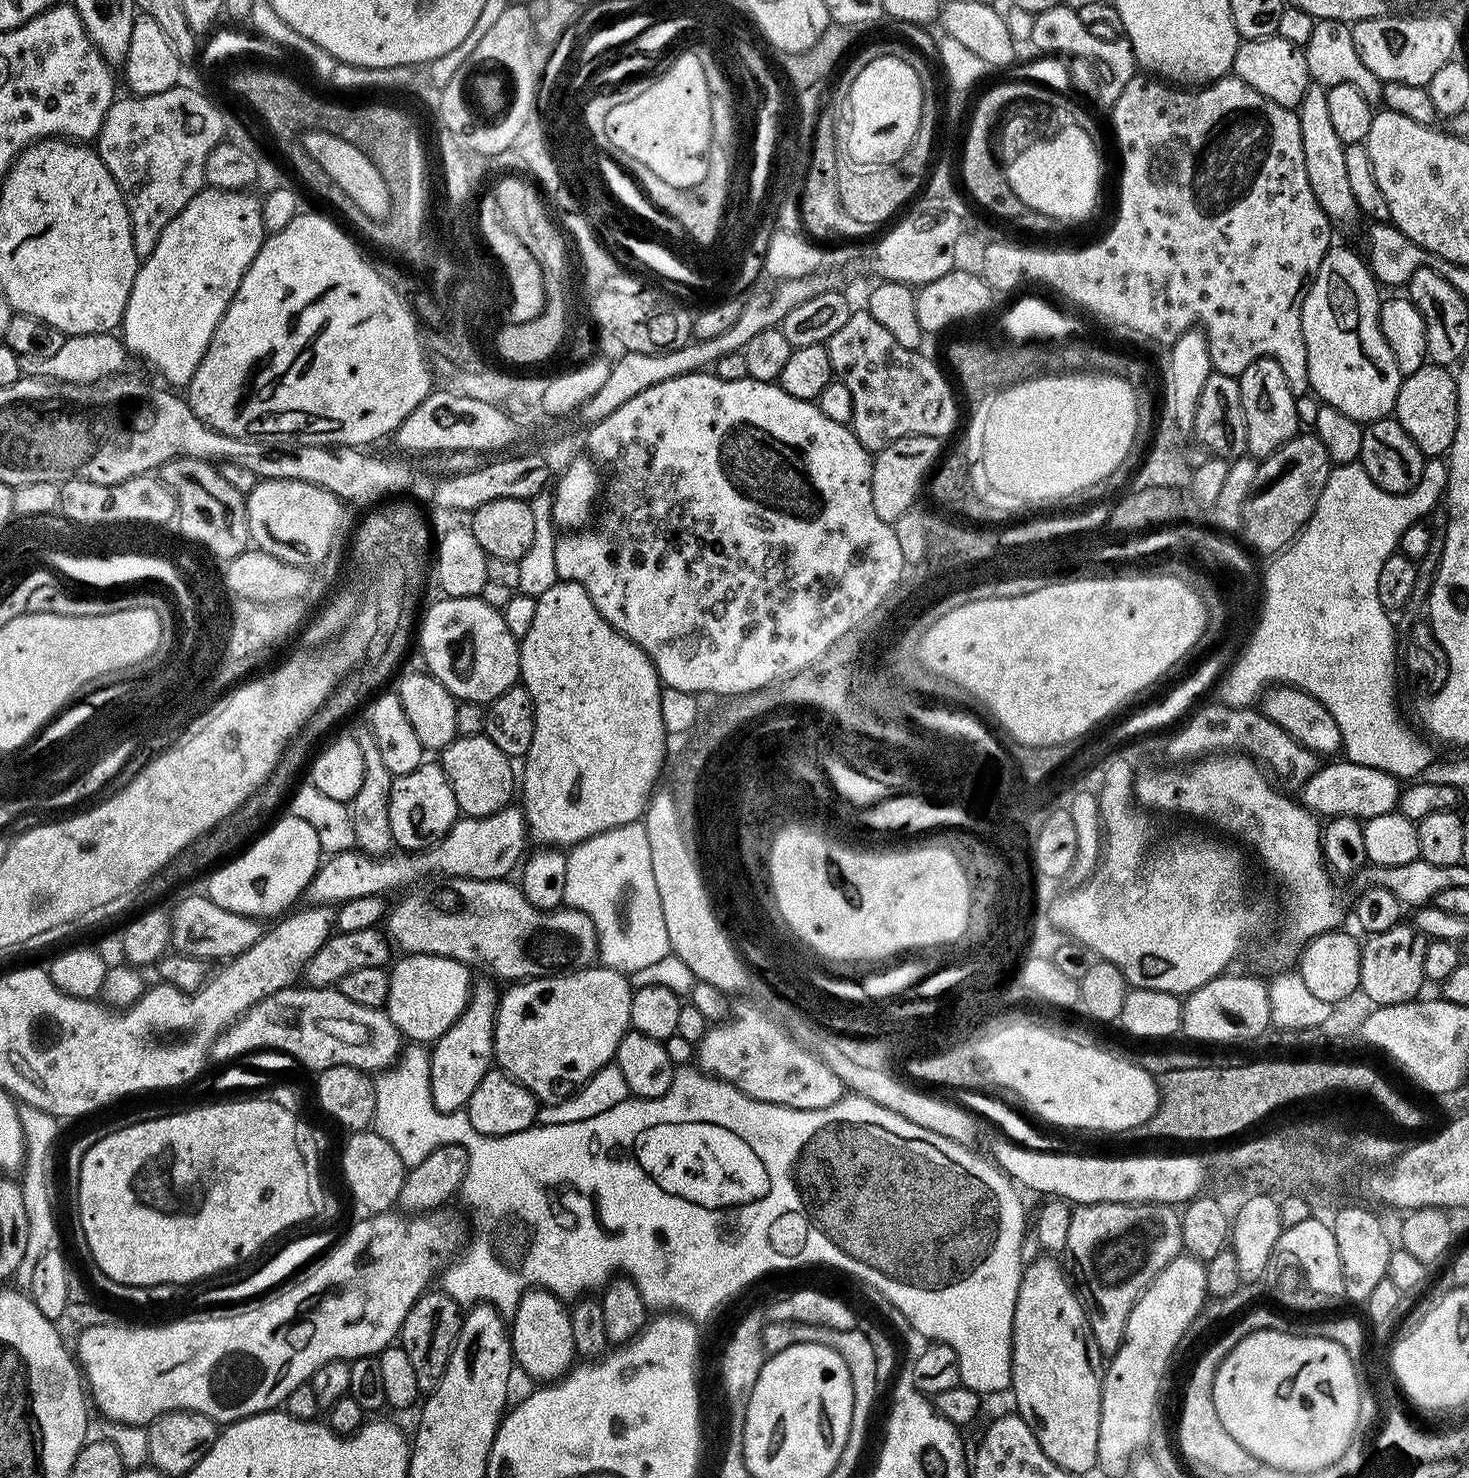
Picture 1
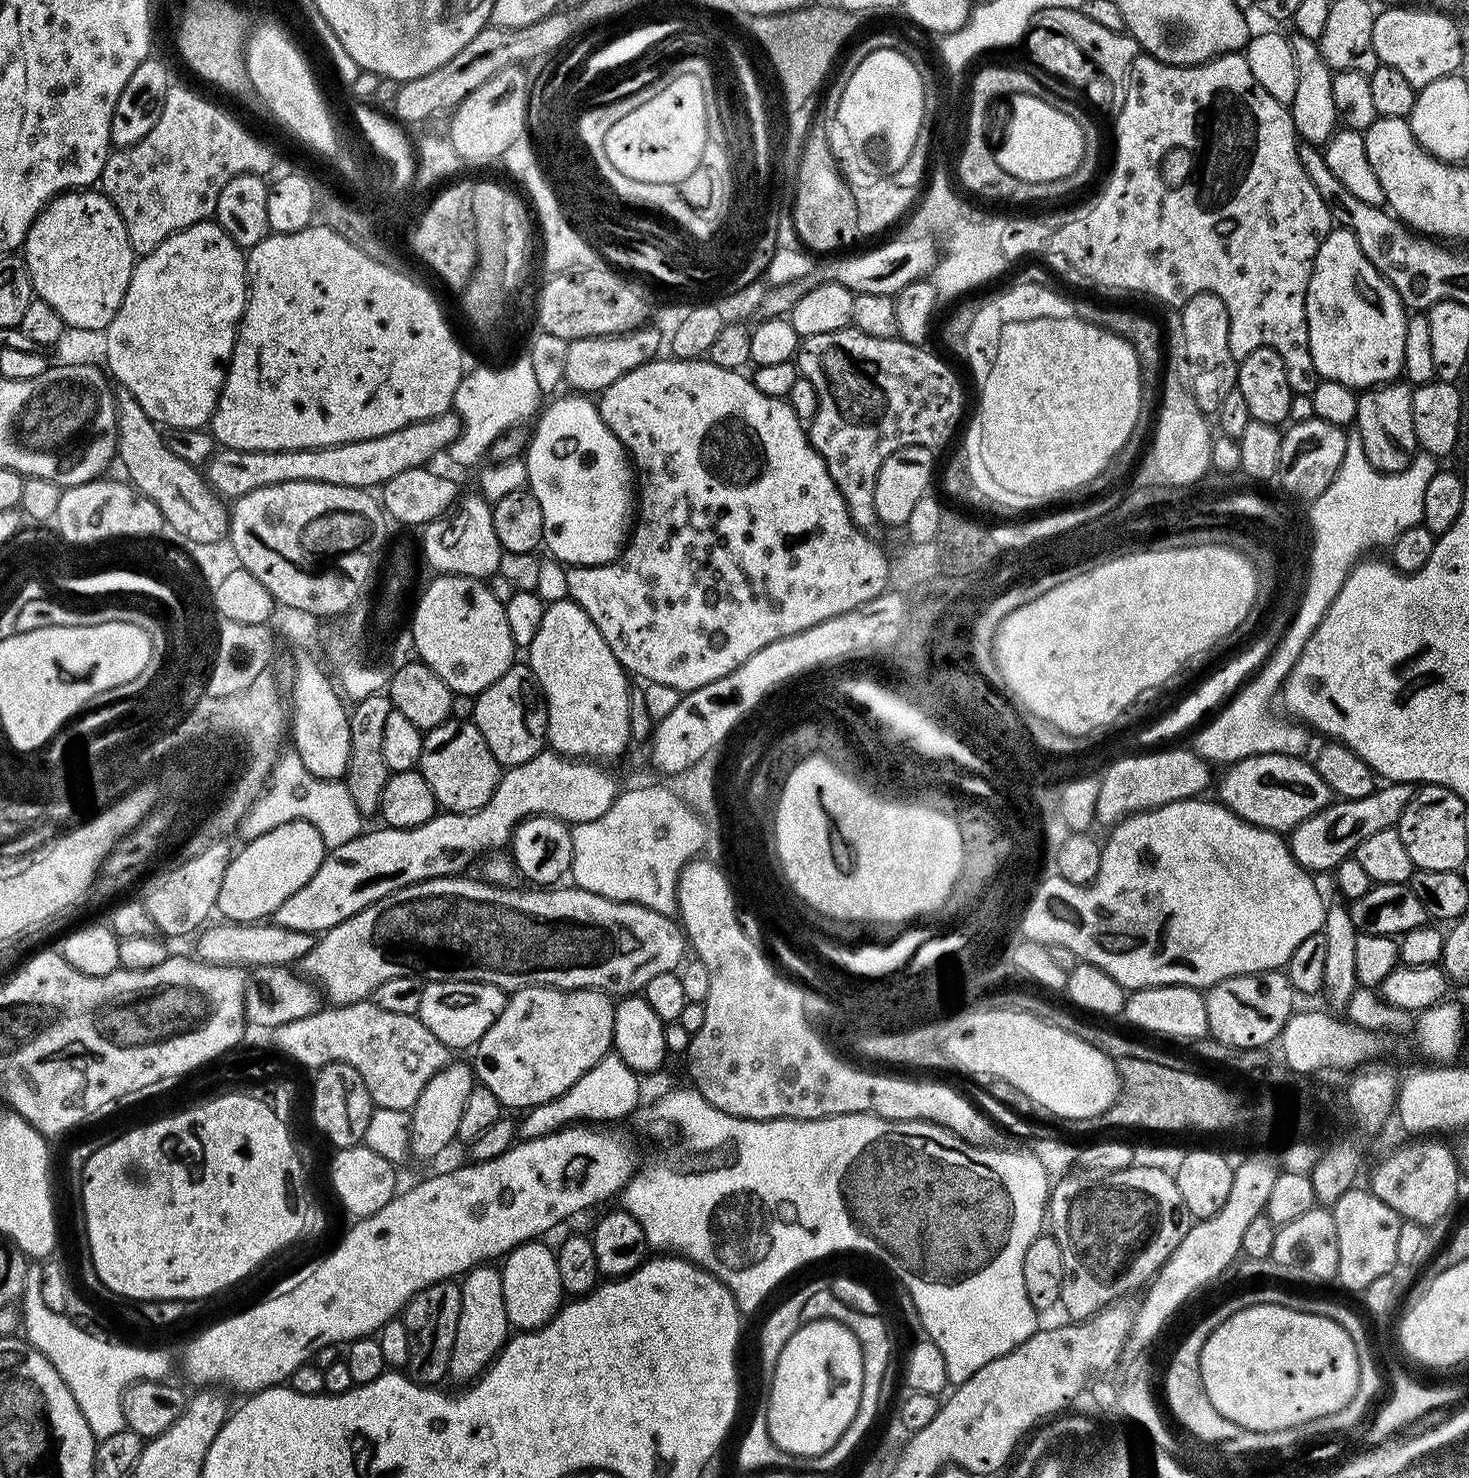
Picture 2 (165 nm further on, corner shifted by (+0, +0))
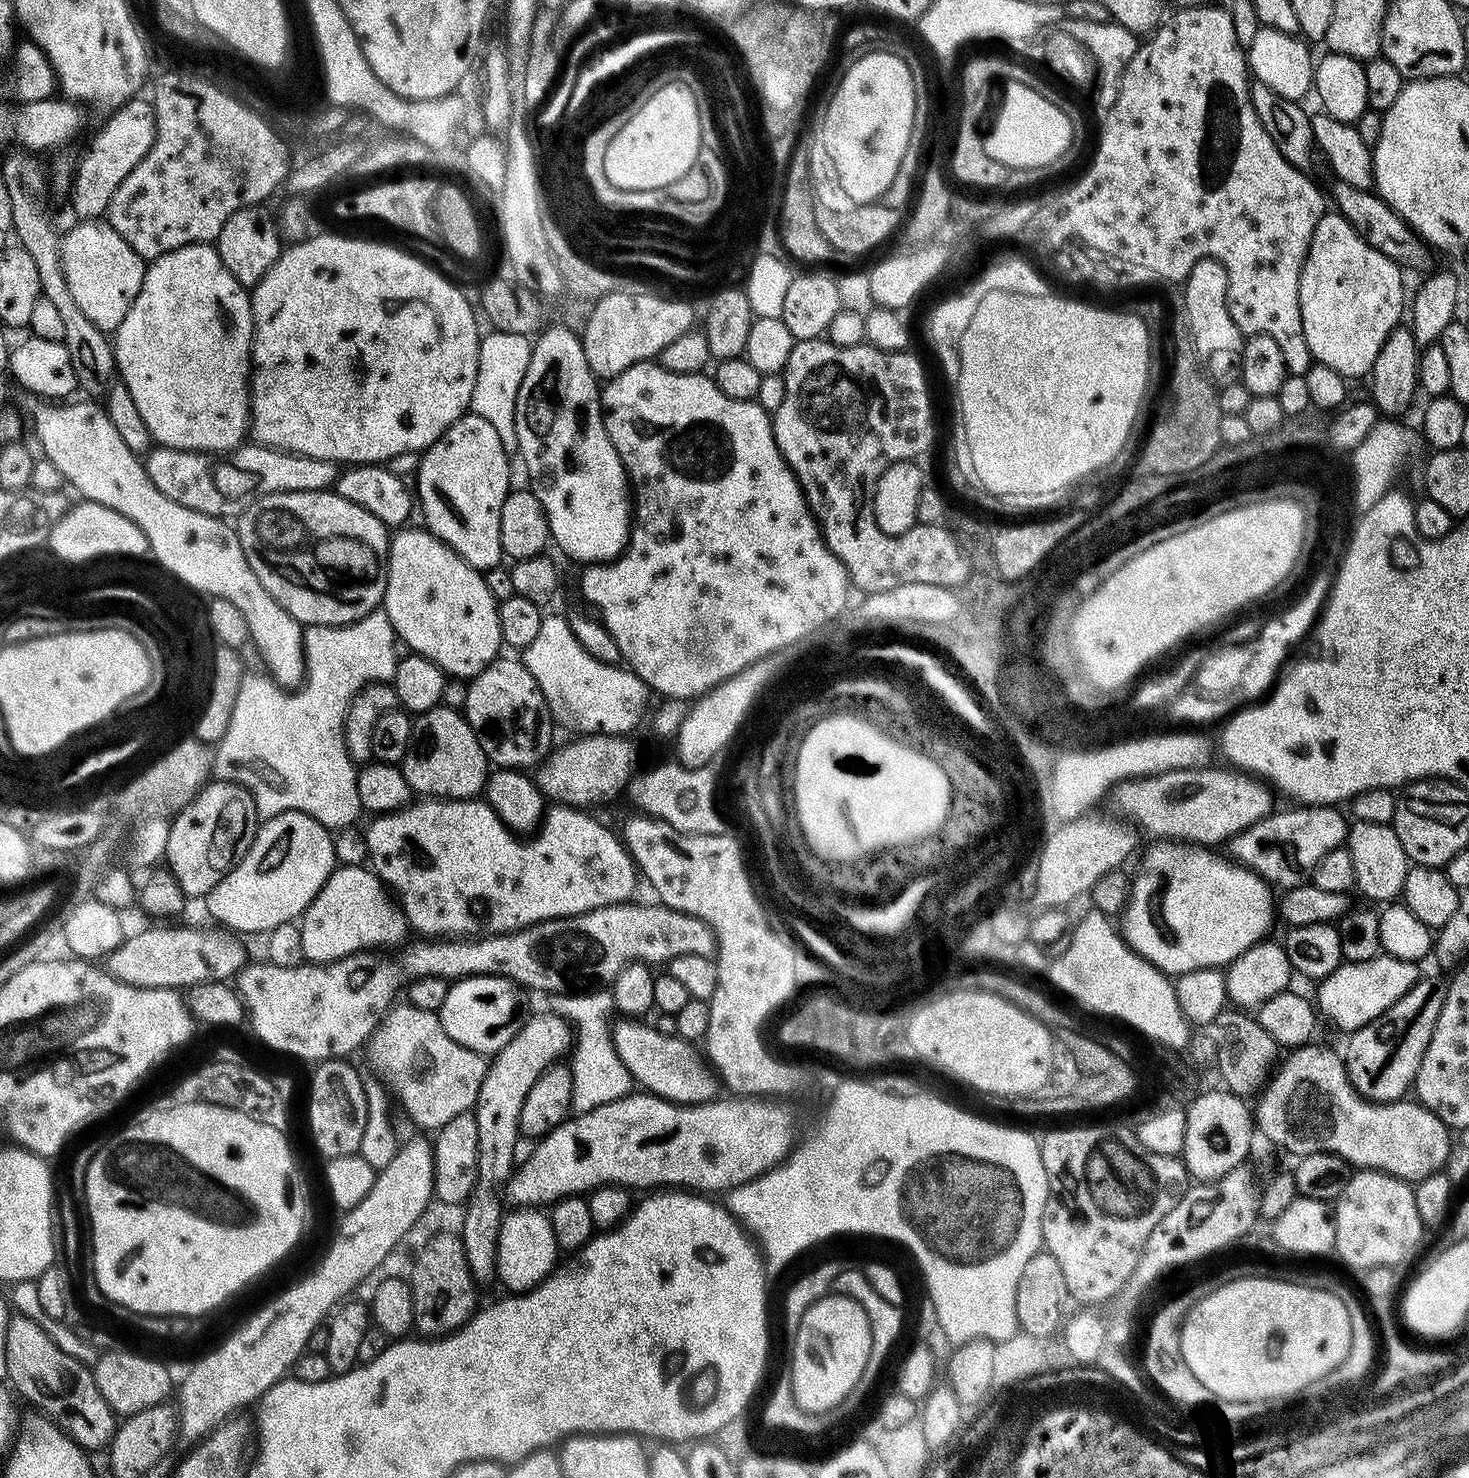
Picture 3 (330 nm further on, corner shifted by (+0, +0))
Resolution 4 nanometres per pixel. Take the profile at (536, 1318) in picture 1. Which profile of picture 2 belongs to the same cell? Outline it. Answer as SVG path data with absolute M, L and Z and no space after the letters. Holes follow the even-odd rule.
M544 1242L519 1244L513 1252L503 1257L500 1268L502 1298L506 1298L508 1323L516 1330L535 1330L549 1324L560 1311L566 1293L558 1274L556 1253Z

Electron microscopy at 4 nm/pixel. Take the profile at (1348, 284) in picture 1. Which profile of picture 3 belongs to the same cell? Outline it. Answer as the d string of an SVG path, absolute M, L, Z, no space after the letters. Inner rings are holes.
M1336 210L1325 211L1312 235L1300 275L1302 330L1315 363L1330 366L1330 370L1338 370L1346 378L1367 377L1371 373L1383 343L1401 323L1400 315L1406 312L1404 280L1400 274L1402 268L1368 244L1346 217Z

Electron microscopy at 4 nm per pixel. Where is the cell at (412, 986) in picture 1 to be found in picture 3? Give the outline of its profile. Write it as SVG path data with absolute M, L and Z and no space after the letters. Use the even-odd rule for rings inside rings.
M465 976L449 983L446 1002L442 1002L438 1013L442 1030L446 1030L458 1046L466 1046L466 1050L491 1058L523 1027L526 1019L524 996L525 989L505 976Z

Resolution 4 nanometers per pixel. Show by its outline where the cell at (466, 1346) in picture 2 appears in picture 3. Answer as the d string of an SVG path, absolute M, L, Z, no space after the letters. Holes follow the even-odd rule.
M545 1010L541 1016L529 1015L518 1034L500 1052L491 1057L474 1109L474 1115L478 1122L478 1150L480 1151L478 1170L476 1171L476 1188L468 1197L466 1207L463 1209L463 1211L465 1210L464 1225L458 1228L458 1235L466 1254L466 1262L470 1266L470 1274L477 1285L484 1286L484 1284L492 1283L495 1285L498 1280L496 1275L498 1234L500 1233L500 1222L506 1215L506 1208L500 1205L500 1196L502 1200L502 1189L507 1185L514 1171L512 1155L516 1152L516 1140L521 1139L520 1111L522 1110L522 1102L526 1102L526 1094L530 1094L534 1082L538 1082L538 1078L546 1069L553 1067L557 1062L563 1061L560 1059L567 1054L568 1047L570 1047L570 1052L573 1044L574 1032L568 1021L551 1010Z

